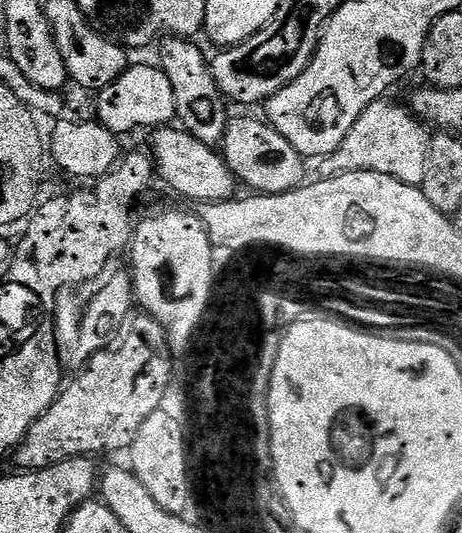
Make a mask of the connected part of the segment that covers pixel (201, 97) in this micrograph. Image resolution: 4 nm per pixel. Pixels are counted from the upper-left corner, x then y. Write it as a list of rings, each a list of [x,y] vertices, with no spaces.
[[[161,37],[158,42],[158,65],[166,80],[170,80],[170,88],[174,88],[174,104],[179,125],[198,140],[202,140],[202,144],[216,148],[223,143],[230,121],[229,103],[214,80],[209,55],[204,55],[194,43],[195,41],[187,38]]]

